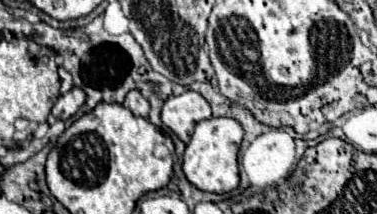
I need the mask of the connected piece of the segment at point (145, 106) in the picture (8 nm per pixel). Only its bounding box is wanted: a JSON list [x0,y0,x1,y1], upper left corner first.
[123,91,149,117]

